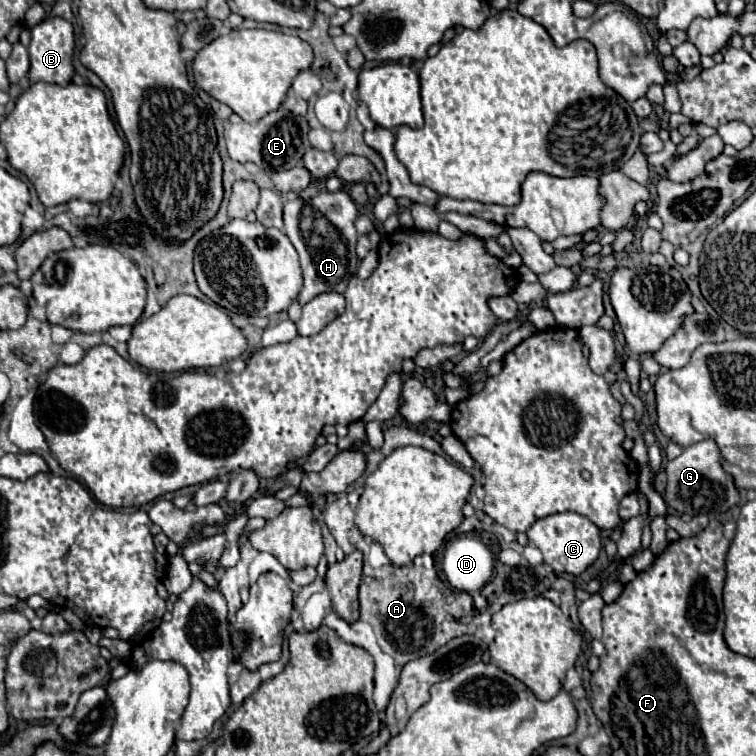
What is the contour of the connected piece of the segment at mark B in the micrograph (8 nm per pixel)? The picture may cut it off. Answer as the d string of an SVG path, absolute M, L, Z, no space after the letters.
M48 17L46 21L38 23L36 27L32 27L32 41L30 41L28 53L30 53L30 71L28 71L30 83L46 81L46 83L56 83L56 85L68 85L74 75L74 67L72 67L74 31L72 31L72 25L60 17Z

